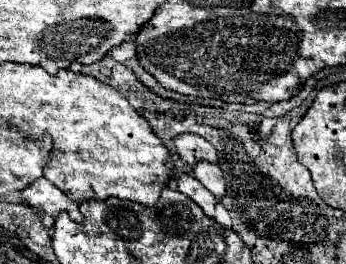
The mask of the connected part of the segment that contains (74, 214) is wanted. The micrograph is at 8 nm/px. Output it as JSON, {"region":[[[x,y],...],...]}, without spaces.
{"region":[[[38,178],[28,188],[24,188],[20,192],[20,200],[36,212],[50,214],[52,218],[58,218],[60,212],[68,212],[68,216],[74,222],[80,224],[84,220],[84,216],[78,210],[78,204],[68,200],[68,196],[64,196],[64,192],[60,192],[60,188],[56,188],[46,178]]]}

